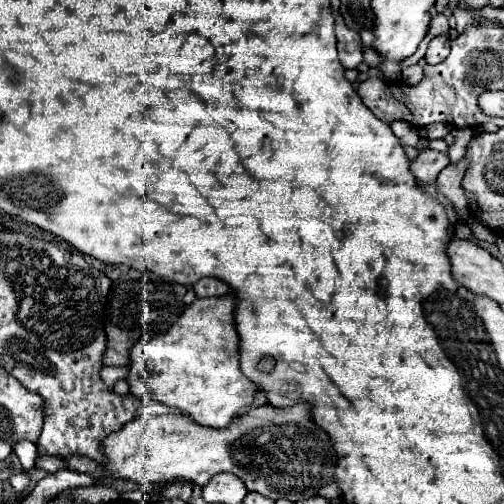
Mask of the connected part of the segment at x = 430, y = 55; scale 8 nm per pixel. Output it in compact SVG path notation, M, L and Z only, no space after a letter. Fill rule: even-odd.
M439 35L439 37L433 37L429 47L427 47L427 53L425 53L425 61L429 65L437 65L441 61L445 61L449 55L449 35Z

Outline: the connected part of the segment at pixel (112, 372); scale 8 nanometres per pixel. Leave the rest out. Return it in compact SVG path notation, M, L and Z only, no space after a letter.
M103 367L101 369L101 377L105 379L105 383L109 383L109 387L115 385L115 381L125 379L129 375L128 367Z

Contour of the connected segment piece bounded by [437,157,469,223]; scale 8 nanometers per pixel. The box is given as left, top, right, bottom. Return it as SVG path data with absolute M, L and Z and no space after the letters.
M465 157L455 163L455 165L447 165L441 175L437 177L437 193L441 193L449 205L453 207L453 211L457 213L459 221L465 223L467 215L469 215L469 201L465 195L465 189L461 189L461 181L465 175Z

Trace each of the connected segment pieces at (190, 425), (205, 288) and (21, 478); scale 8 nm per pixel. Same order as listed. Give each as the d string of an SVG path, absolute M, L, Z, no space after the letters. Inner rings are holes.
M305 401L285 409L273 405L251 409L249 413L237 417L225 429L203 427L183 413L169 413L159 417L141 415L129 421L121 431L109 435L109 439L105 439L105 445L105 469L119 479L131 479L132 482L139 484L144 492L151 492L155 485L173 479L189 479L203 487L209 483L213 475L227 471L237 475L249 491L257 491L273 501L287 499L291 503L315 497L323 485L333 483L333 473L339 461L331 437L313 421L311 405Z
M203 277L195 285L197 297L213 297L213 295L225 295L229 291L229 285L217 277Z
M26 472L16 473L10 477L10 483L16 494L24 494L29 488L30 478Z

